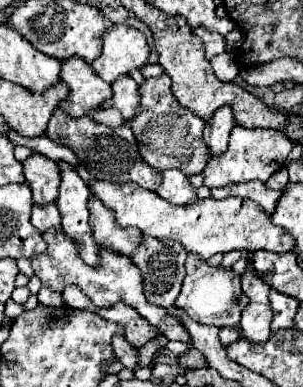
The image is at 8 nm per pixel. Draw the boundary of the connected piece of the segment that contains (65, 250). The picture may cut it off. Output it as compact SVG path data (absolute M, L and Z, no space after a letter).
M61 227L49 229L47 233L43 233L43 239L47 243L45 253L39 253L39 257L31 257L31 267L33 267L35 275L41 279L43 287L49 287L51 291L63 293L63 289L67 285L77 285L97 307L111 307L117 301L123 301L123 303L135 307L141 317L145 317L155 329L159 329L171 341L177 341L177 335L189 335L185 331L185 327L175 317L171 317L163 307L147 303L145 293L143 293L141 271L131 261L127 261L127 257L119 257L119 253L111 253L109 249L101 249L99 265L91 267L79 257L75 241L71 237L67 237L61 231Z

